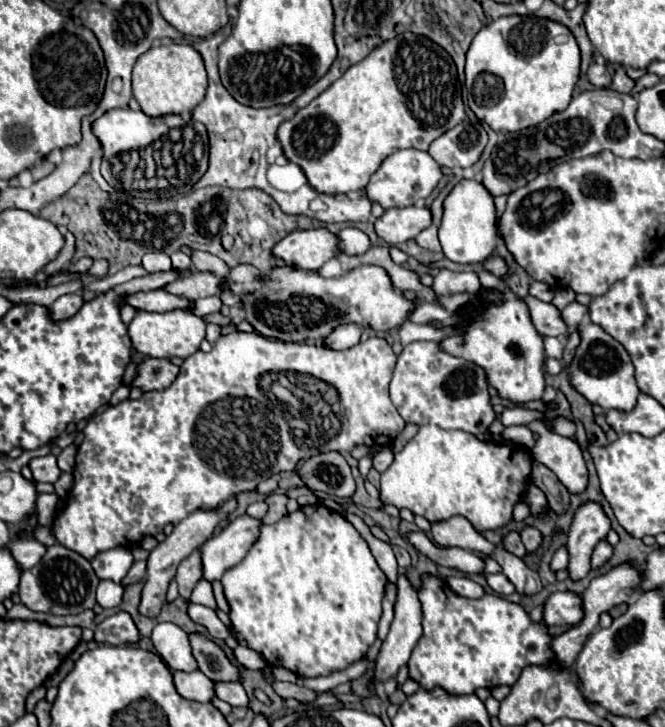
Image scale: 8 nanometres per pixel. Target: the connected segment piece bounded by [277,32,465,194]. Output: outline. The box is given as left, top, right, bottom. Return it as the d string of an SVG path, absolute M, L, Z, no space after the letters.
M405 32L377 46L365 60L353 64L309 106L301 108L291 120L285 120L279 126L277 138L285 148L285 156L303 168L309 184L317 192L347 194L363 188L377 172L379 164L395 150L429 150L429 144L435 138L463 122L463 118L465 106L461 100L461 84L451 56L433 40Z

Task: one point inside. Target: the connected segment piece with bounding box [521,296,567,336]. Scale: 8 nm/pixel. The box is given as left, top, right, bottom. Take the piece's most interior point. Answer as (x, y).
(547, 320)

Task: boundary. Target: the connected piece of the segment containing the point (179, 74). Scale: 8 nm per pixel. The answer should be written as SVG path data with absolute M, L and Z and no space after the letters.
M163 44L139 56L133 68L133 96L147 116L167 116L191 112L207 92L207 72L203 58L189 44Z

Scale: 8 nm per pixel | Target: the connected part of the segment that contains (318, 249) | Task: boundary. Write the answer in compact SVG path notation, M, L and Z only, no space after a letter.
M327 228L295 230L275 244L273 254L303 270L317 270L333 256L341 254L339 236Z

